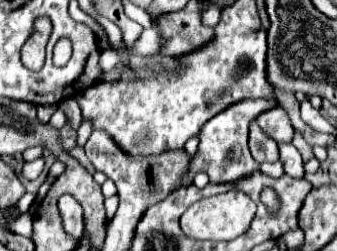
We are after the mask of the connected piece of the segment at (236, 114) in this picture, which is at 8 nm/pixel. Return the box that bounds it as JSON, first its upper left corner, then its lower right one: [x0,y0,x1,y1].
[182,100,274,186]

